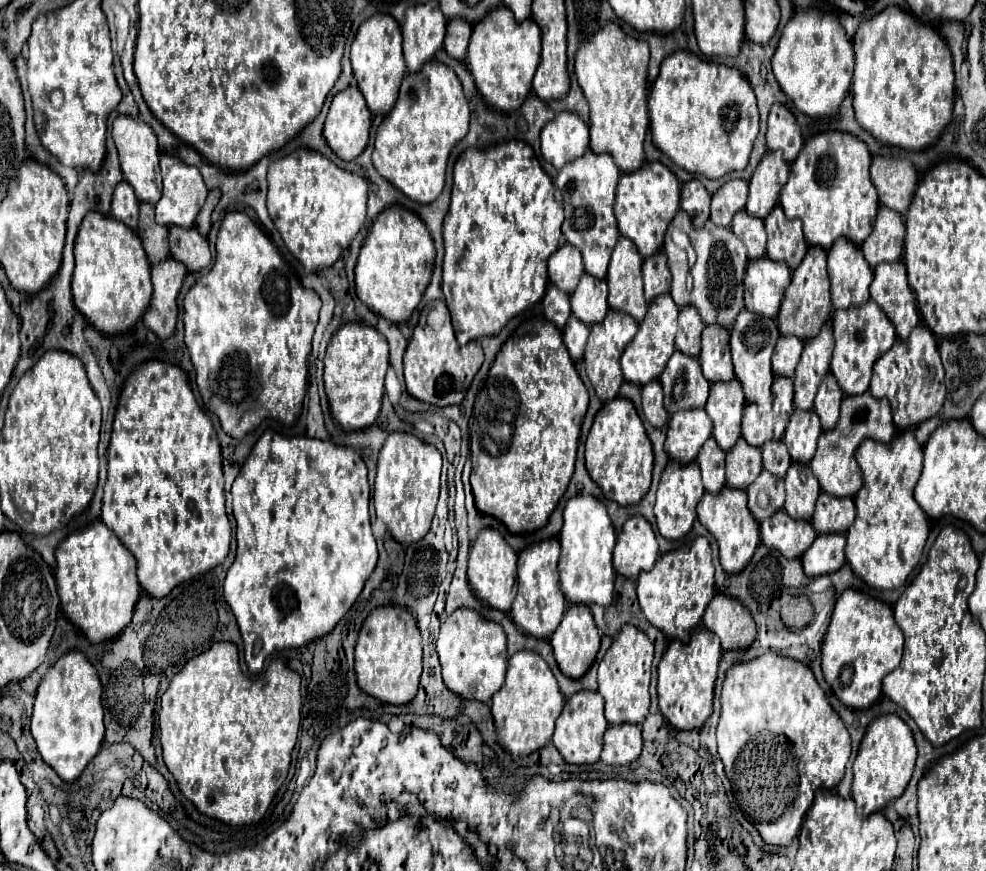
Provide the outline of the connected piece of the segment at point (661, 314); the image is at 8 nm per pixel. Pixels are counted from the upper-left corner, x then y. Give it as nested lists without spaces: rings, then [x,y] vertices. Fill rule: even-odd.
[[[659,295],[655,301],[649,303],[649,311],[645,319],[639,323],[639,333],[635,339],[627,345],[621,357],[621,369],[627,381],[645,385],[653,379],[659,379],[659,373],[663,373],[663,365],[667,365],[671,353],[675,351],[675,331],[677,331],[677,315],[679,307],[671,299],[671,295]]]

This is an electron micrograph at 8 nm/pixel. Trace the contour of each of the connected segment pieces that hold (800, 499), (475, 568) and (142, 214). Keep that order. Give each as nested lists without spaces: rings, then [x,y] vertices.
[[[795,461],[791,463],[785,475],[785,491],[787,491],[785,511],[793,519],[809,521],[821,489],[819,489],[819,481],[815,479],[807,463],[795,463]]]
[[[493,527],[481,529],[477,539],[473,541],[471,553],[469,553],[467,579],[469,579],[473,593],[479,599],[487,601],[491,607],[507,613],[511,609],[513,599],[515,599],[515,571],[517,571],[517,553],[505,541],[505,537]]]
[[[141,203],[139,207],[139,239],[151,263],[159,263],[169,257],[169,241],[165,237],[165,227],[157,225],[153,215],[153,205]]]

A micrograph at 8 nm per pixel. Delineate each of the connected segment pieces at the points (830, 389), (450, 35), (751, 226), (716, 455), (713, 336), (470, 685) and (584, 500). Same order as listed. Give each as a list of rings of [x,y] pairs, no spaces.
[[[827,373],[827,377],[823,377],[823,381],[821,381],[817,397],[815,397],[815,411],[817,411],[825,431],[829,431],[837,425],[841,401],[843,401],[843,391],[839,389],[835,377],[831,373]]]
[[[451,19],[447,23],[447,37],[445,37],[445,51],[455,57],[457,61],[463,61],[467,55],[467,45],[471,39],[473,25],[465,19]]]
[[[741,209],[733,217],[731,231],[745,243],[745,247],[749,251],[749,259],[757,259],[757,257],[765,255],[765,241],[767,241],[767,237],[765,237],[763,219],[751,217],[751,215],[747,215]]]
[[[709,437],[703,449],[699,451],[697,463],[701,467],[705,491],[719,493],[725,487],[725,453],[713,437]]]
[[[707,325],[703,329],[703,345],[701,345],[701,367],[707,381],[731,381],[735,377],[731,351],[729,351],[731,333],[719,325]]]
[[[457,609],[445,619],[437,639],[437,653],[445,685],[463,699],[489,701],[505,681],[507,635],[499,623],[481,617],[473,609]]]
[[[575,495],[567,501],[563,511],[563,529],[559,533],[563,547],[559,561],[561,589],[569,603],[597,603],[607,607],[613,601],[613,547],[615,547],[615,527],[607,515],[605,505],[593,495]]]

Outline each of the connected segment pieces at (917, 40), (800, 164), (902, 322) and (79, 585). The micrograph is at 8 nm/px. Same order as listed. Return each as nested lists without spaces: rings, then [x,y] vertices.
[[[889,5],[871,19],[861,21],[853,39],[853,49],[855,71],[851,93],[857,123],[885,145],[895,145],[909,151],[923,151],[933,145],[941,137],[945,125],[951,121],[955,99],[953,61],[943,37],[931,25],[917,21],[911,11]]]
[[[843,131],[819,133],[803,145],[799,157],[791,163],[789,181],[781,191],[779,203],[787,217],[803,221],[807,243],[829,249],[839,237],[855,245],[867,239],[879,207],[877,191],[869,179],[869,165],[867,145]]]
[[[903,261],[879,263],[871,283],[871,299],[885,311],[897,329],[897,337],[907,341],[907,335],[919,325],[919,309],[915,293],[907,283]]]
[[[95,521],[61,541],[55,557],[55,579],[63,613],[83,629],[93,643],[117,637],[131,623],[133,609],[141,595],[135,557],[101,521]]]

